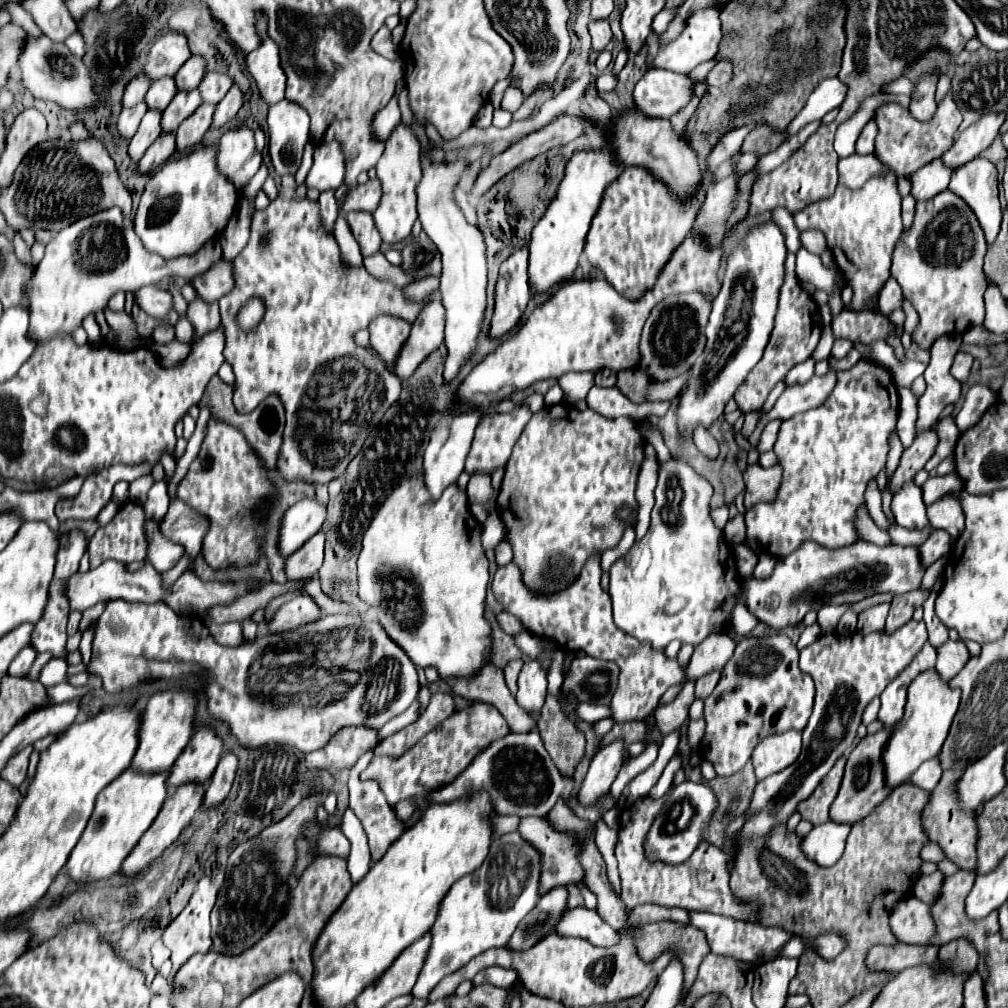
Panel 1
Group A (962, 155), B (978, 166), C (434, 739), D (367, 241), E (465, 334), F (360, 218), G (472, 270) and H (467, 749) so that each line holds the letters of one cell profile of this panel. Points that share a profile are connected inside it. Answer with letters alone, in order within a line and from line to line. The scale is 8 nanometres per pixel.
A
B
C H
D F
E G

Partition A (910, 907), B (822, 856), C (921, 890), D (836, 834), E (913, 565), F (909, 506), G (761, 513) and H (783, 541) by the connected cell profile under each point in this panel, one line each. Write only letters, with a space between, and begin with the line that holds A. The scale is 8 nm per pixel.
A
B D
C
E
F
G H

